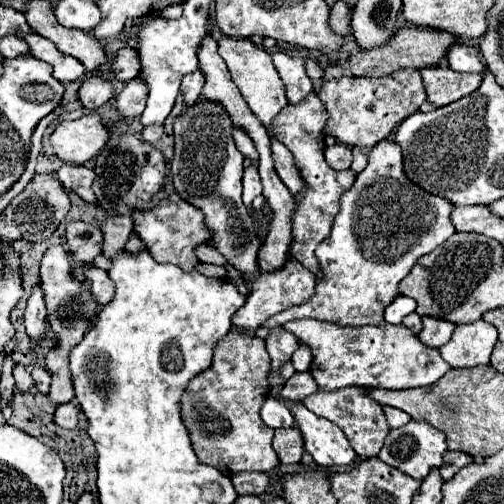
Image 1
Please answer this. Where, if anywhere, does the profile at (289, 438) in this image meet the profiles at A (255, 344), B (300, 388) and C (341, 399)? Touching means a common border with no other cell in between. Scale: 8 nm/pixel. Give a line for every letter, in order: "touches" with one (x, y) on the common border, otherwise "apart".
A: touches (273, 448)
B: apart
C: apart

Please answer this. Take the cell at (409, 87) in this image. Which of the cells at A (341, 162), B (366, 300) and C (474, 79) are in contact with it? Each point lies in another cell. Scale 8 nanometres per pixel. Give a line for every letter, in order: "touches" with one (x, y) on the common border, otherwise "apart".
A: touches (345, 144)
B: touches (375, 144)
C: touches (423, 84)

